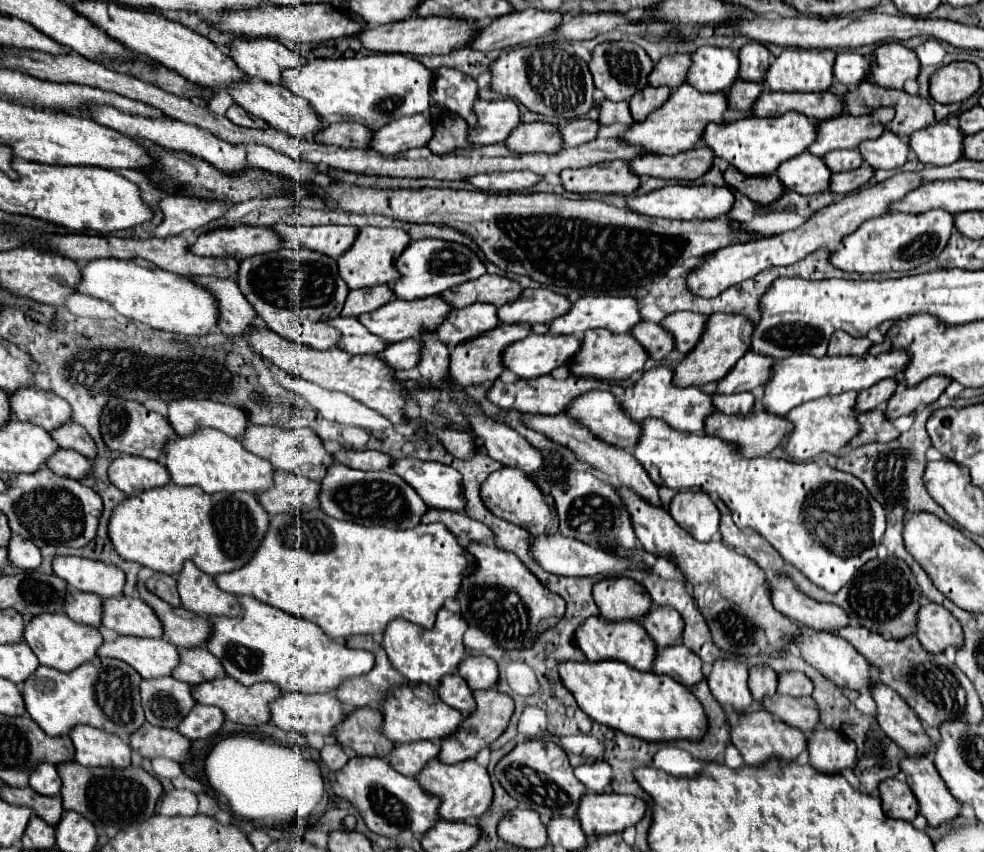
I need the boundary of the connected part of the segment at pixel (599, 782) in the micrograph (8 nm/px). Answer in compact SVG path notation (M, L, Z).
M594 762L594 764L584 764L574 768L576 778L590 790L604 794L606 788L612 784L612 768L606 762Z

